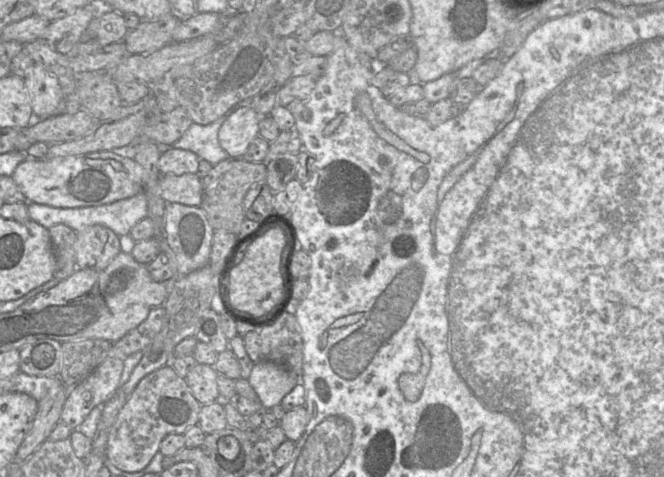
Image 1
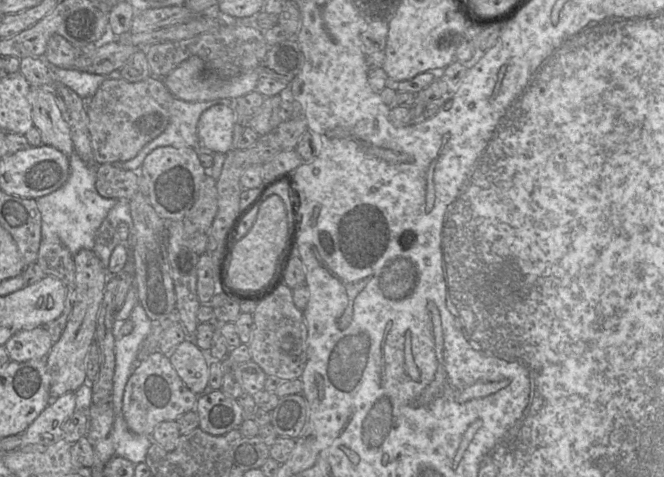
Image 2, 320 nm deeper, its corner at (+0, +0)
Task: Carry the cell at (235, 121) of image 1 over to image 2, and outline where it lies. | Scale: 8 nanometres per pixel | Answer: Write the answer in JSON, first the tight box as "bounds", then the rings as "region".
{"bounds":[197,104,235,154],"region":[[[217,104],[206,109],[197,124],[200,146],[212,153],[227,154],[232,150],[235,111]]]}

